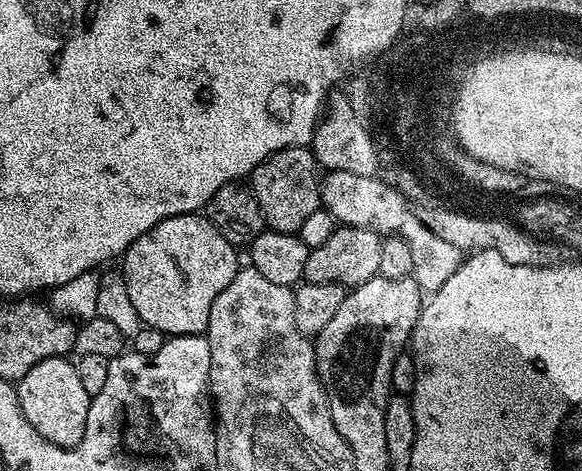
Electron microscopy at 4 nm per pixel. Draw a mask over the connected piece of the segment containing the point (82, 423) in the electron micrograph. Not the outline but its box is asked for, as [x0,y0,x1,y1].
[17,356,92,448]

